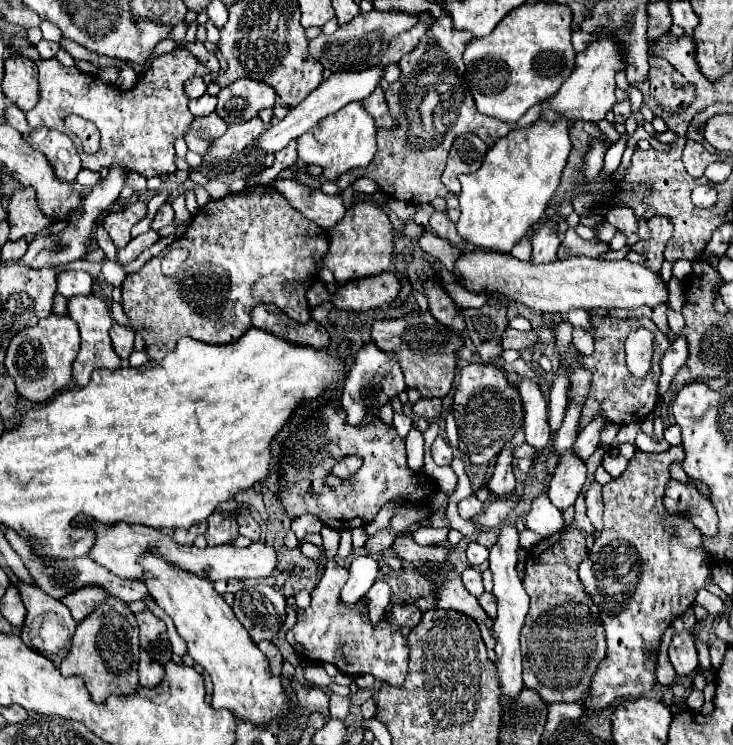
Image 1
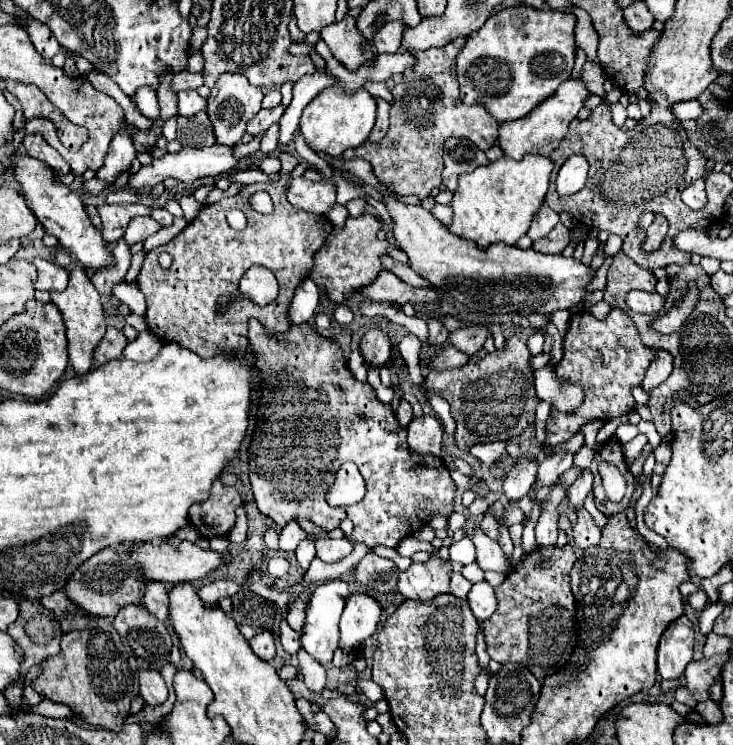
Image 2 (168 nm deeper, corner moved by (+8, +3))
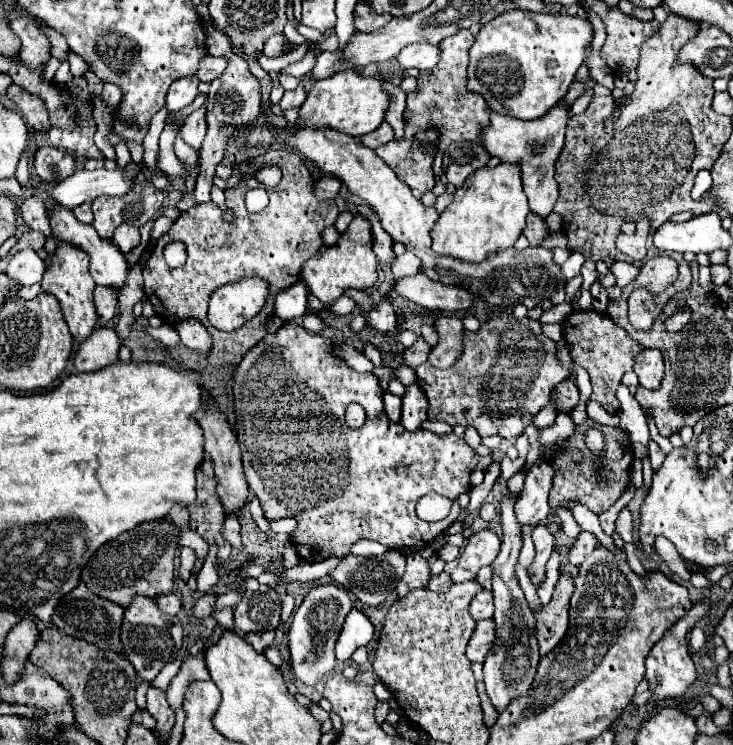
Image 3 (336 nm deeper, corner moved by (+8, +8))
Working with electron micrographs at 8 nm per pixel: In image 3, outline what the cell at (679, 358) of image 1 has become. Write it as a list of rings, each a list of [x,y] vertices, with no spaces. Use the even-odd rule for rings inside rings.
[[[643,350],[635,356],[633,364],[635,374],[639,376],[639,384],[647,390],[657,390],[663,380],[663,356],[657,350]]]

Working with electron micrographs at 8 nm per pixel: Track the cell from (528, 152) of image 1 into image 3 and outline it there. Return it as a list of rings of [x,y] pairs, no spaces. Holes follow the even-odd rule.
[[[499,164],[495,168],[481,168],[473,172],[471,178],[473,180],[467,180],[463,188],[455,190],[453,202],[439,214],[439,220],[435,222],[433,232],[431,232],[431,238],[433,238],[431,250],[439,256],[451,256],[451,258],[475,264],[475,262],[485,260],[489,254],[497,254],[515,244],[515,240],[521,234],[521,228],[525,226],[529,206],[527,206],[527,196],[523,194],[521,170],[517,170],[515,164]]]

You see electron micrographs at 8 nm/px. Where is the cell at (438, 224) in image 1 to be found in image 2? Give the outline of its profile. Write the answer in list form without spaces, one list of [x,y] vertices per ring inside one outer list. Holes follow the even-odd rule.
[[[435,205],[435,207],[431,209],[431,213],[433,213],[433,217],[435,217],[435,219],[439,219],[445,227],[449,227],[449,225],[451,225],[453,211],[451,211],[451,207],[449,207],[449,205]]]

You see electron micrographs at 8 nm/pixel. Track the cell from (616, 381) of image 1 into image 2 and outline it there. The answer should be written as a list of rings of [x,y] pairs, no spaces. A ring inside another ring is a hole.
[[[611,309],[611,313],[599,321],[587,311],[579,311],[569,321],[569,331],[563,341],[563,359],[559,367],[555,367],[555,375],[565,381],[579,383],[583,387],[585,399],[573,413],[561,413],[551,407],[551,415],[547,419],[547,439],[545,443],[557,447],[573,437],[581,425],[593,419],[617,419],[635,409],[635,399],[631,395],[633,387],[639,387],[645,371],[655,359],[656,351],[647,347],[635,323],[623,309]]]

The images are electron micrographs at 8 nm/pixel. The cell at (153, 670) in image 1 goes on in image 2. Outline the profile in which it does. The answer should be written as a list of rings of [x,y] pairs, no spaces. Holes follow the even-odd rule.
[[[141,669],[139,671],[139,695],[145,699],[147,705],[161,705],[167,699],[167,685],[159,671],[155,669]]]

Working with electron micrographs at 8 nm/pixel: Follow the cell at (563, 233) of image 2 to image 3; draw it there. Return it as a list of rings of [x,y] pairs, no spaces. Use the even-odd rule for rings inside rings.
[[[529,212],[527,216],[527,224],[523,228],[523,236],[529,240],[531,246],[537,246],[537,242],[541,238],[545,238],[549,232],[547,232],[547,226],[545,226],[545,220],[541,216],[537,216],[535,212]]]

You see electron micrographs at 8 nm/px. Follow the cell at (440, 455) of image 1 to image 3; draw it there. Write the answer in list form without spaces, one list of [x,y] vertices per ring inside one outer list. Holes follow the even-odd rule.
[[[411,384],[405,388],[405,394],[401,396],[401,424],[415,432],[421,422],[427,420],[427,396],[419,388],[419,384]]]

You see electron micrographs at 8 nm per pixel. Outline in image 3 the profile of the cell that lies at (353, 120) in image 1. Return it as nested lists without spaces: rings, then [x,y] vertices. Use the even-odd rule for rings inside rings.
[[[341,70],[329,78],[317,80],[309,90],[305,104],[299,108],[299,126],[329,126],[357,138],[377,130],[383,124],[389,106],[389,94],[383,88],[383,80],[389,80],[389,74],[365,76],[355,70]]]

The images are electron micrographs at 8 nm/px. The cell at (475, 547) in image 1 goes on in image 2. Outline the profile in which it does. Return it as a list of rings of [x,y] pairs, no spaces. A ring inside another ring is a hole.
[[[465,535],[461,541],[453,543],[449,549],[449,555],[451,555],[451,561],[457,561],[461,565],[473,563],[475,561],[475,545],[473,545],[471,537]]]

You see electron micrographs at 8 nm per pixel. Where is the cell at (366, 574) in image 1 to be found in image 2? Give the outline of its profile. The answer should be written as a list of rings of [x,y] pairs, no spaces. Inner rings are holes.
[[[341,579],[327,581],[315,587],[311,593],[311,601],[307,605],[307,621],[305,621],[305,629],[301,637],[301,647],[321,665],[329,663],[333,659],[335,649],[339,647],[339,617],[343,613],[347,597],[349,597],[349,583]]]

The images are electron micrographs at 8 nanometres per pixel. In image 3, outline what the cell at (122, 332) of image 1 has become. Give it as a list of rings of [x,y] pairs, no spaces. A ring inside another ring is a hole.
[[[105,326],[95,330],[85,342],[81,342],[75,354],[75,370],[77,372],[97,372],[113,362],[117,362],[121,340],[117,338],[115,330]]]

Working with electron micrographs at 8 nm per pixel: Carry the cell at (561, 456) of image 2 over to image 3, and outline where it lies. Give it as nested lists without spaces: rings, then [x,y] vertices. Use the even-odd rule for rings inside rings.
[[[539,460],[525,478],[525,488],[515,504],[515,516],[517,522],[523,526],[537,526],[541,524],[549,514],[549,488],[553,482],[553,468],[549,468],[549,462]]]

